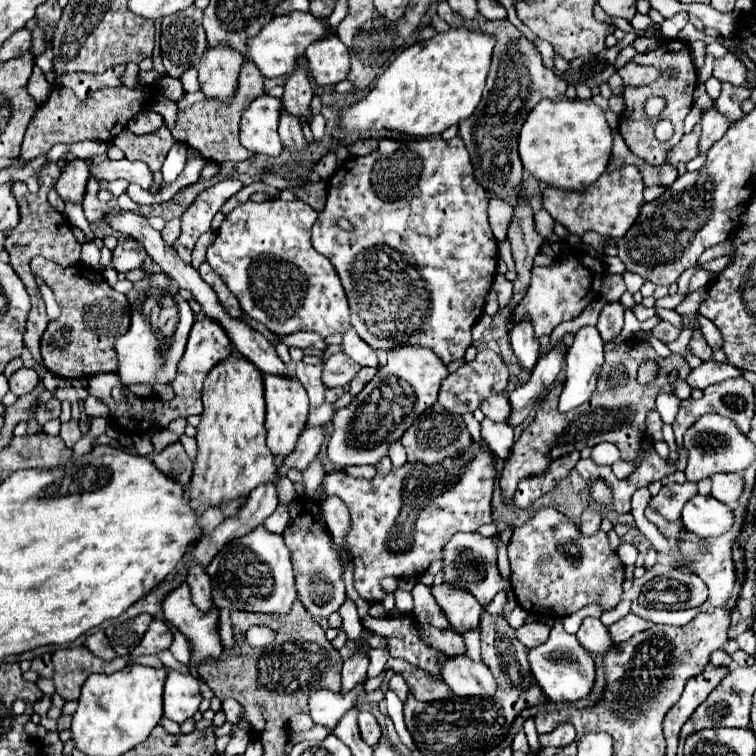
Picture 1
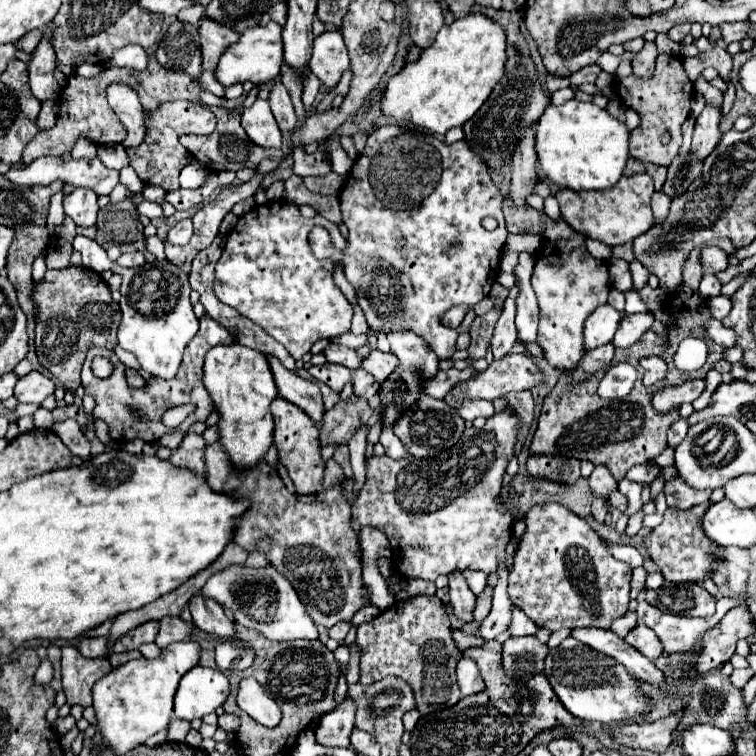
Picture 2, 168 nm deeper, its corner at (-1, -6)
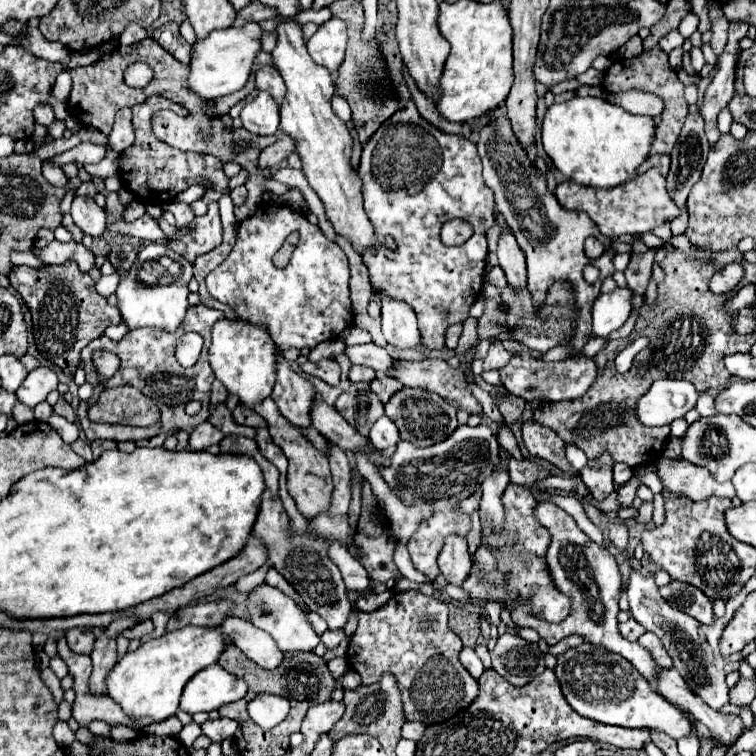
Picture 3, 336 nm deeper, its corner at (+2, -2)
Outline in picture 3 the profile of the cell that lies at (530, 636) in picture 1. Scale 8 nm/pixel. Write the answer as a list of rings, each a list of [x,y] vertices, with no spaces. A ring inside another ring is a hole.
[[[502,634],[490,656],[492,668],[514,686],[528,684],[546,668],[538,644],[530,644],[518,634]]]

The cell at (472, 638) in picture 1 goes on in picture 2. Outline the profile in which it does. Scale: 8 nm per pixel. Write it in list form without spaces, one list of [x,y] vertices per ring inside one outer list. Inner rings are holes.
[[[499,566],[497,570],[499,574],[499,582],[497,582],[497,588],[493,592],[493,610],[489,612],[489,616],[479,624],[477,628],[477,638],[481,640],[491,640],[493,636],[505,632],[511,624],[511,610],[513,610],[513,604],[509,602],[509,594],[507,594],[507,568],[505,566]]]

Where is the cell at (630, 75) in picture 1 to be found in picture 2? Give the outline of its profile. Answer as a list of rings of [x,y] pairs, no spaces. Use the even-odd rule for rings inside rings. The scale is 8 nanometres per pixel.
[[[645,42],[643,50],[635,56],[633,60],[633,76],[639,78],[651,78],[655,72],[655,58],[657,58],[657,48],[655,42]]]

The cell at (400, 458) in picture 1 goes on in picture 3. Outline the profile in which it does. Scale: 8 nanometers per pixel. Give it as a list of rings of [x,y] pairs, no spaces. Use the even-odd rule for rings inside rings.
[[[382,416],[374,422],[372,430],[370,430],[370,442],[374,442],[376,448],[384,450],[388,446],[396,446],[398,444],[398,428],[394,426],[394,422],[388,416]]]

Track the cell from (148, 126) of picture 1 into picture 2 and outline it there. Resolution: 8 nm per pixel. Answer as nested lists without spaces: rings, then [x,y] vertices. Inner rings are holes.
[[[111,84],[107,88],[107,100],[127,128],[127,138],[123,140],[123,146],[139,146],[145,138],[145,112],[141,112],[137,94],[125,84]]]

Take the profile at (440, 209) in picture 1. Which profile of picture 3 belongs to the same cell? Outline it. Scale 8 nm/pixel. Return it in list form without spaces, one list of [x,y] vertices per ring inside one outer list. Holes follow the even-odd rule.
[[[408,102],[366,142],[358,174],[362,178],[364,210],[374,224],[375,232],[382,237],[391,236],[396,242],[396,250],[380,246],[378,250],[366,254],[364,264],[370,272],[372,288],[376,292],[386,292],[390,296],[396,296],[398,300],[408,302],[418,316],[422,344],[430,350],[440,350],[444,348],[444,330],[450,324],[464,322],[468,318],[470,306],[480,296],[484,284],[488,254],[484,232],[486,228],[494,226],[496,204],[492,190],[482,180],[482,162],[476,146],[462,136],[452,136],[436,130],[436,126],[432,126],[418,114],[416,104]],[[454,218],[464,218],[466,222],[470,222],[474,226],[474,236],[462,246],[448,248],[440,242],[440,228],[444,222]]]

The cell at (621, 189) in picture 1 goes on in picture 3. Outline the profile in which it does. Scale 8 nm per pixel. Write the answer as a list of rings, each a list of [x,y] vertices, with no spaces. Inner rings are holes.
[[[652,168],[644,174],[634,176],[632,180],[610,188],[588,188],[576,182],[562,182],[554,190],[558,202],[566,210],[584,210],[600,228],[600,232],[608,238],[618,238],[620,234],[644,234],[650,232],[652,228],[672,222],[674,218],[680,216],[680,208],[672,202],[666,190],[666,178],[660,174],[658,168]]]

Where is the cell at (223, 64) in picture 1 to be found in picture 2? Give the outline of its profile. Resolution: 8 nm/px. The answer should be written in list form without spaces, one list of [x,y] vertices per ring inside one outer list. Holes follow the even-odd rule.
[[[203,16],[201,26],[199,26],[199,36],[201,36],[201,52],[203,52],[203,68],[213,72],[217,70],[217,62],[221,54],[237,42],[239,34],[235,30],[229,30],[227,26],[221,26],[207,16]]]

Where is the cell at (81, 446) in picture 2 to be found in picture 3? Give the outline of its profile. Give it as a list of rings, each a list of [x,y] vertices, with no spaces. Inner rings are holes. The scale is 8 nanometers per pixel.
[[[76,440],[74,444],[72,444],[72,450],[76,452],[76,454],[80,454],[86,462],[92,462],[94,458],[92,458],[92,450],[90,450],[90,442],[86,442],[86,440]]]

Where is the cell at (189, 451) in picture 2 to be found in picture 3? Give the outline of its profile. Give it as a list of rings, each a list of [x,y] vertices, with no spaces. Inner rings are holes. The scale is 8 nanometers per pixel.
[[[202,422],[190,434],[190,448],[192,450],[206,450],[214,444],[220,444],[222,438],[224,438],[224,434],[216,426],[212,426],[210,422]]]

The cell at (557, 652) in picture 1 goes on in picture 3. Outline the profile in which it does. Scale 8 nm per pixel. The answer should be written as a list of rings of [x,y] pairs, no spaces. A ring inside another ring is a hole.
[[[584,642],[578,648],[568,650],[558,658],[554,672],[568,704],[590,720],[624,728],[660,730],[676,740],[692,730],[688,718],[666,698],[652,692],[646,678],[642,678],[642,674],[638,674],[638,670],[634,670],[634,666],[626,662],[626,658],[608,652],[602,646]]]

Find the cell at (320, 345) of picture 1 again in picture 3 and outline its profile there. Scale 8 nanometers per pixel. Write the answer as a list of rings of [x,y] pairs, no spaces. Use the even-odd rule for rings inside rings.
[[[374,342],[370,344],[362,344],[362,346],[348,346],[346,356],[352,360],[352,364],[364,364],[374,368],[376,372],[386,374],[386,370],[390,370],[390,366],[394,366],[394,358],[386,352],[386,348],[376,346]]]

